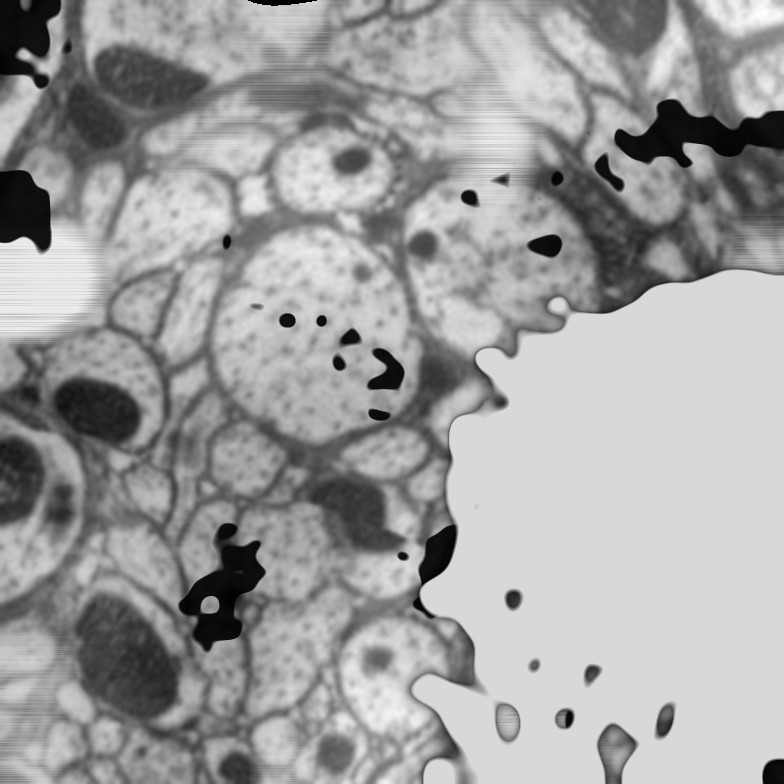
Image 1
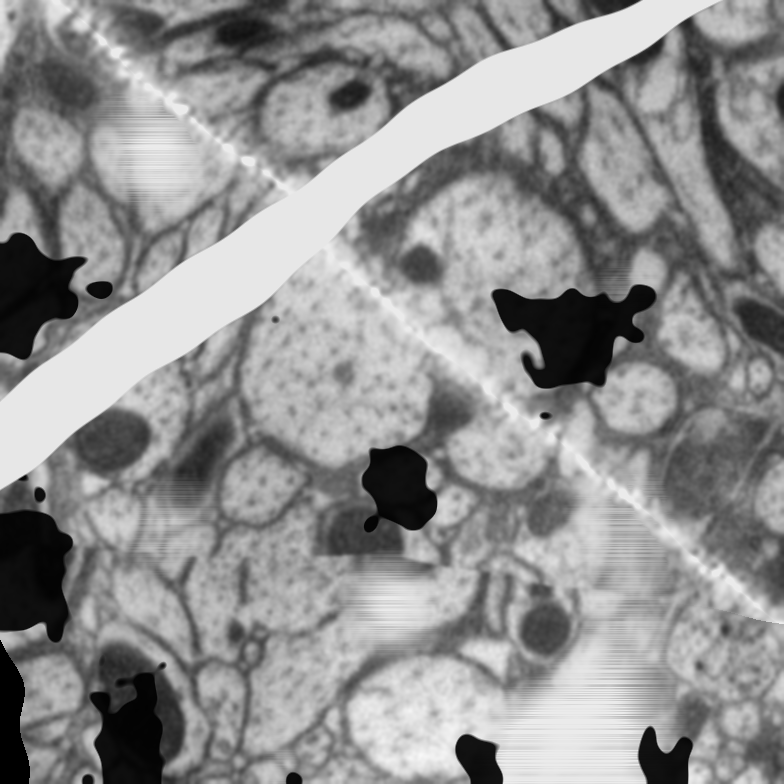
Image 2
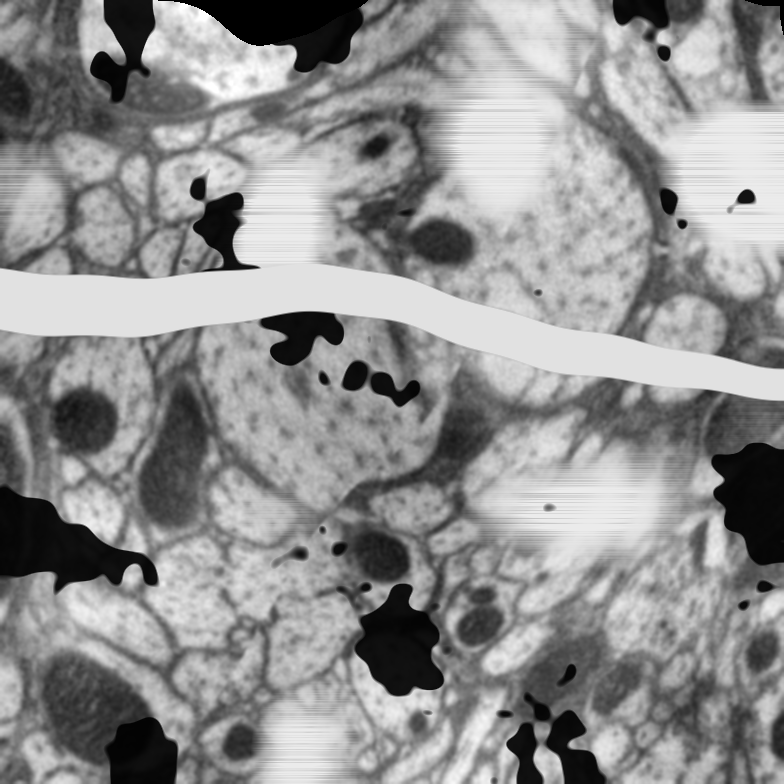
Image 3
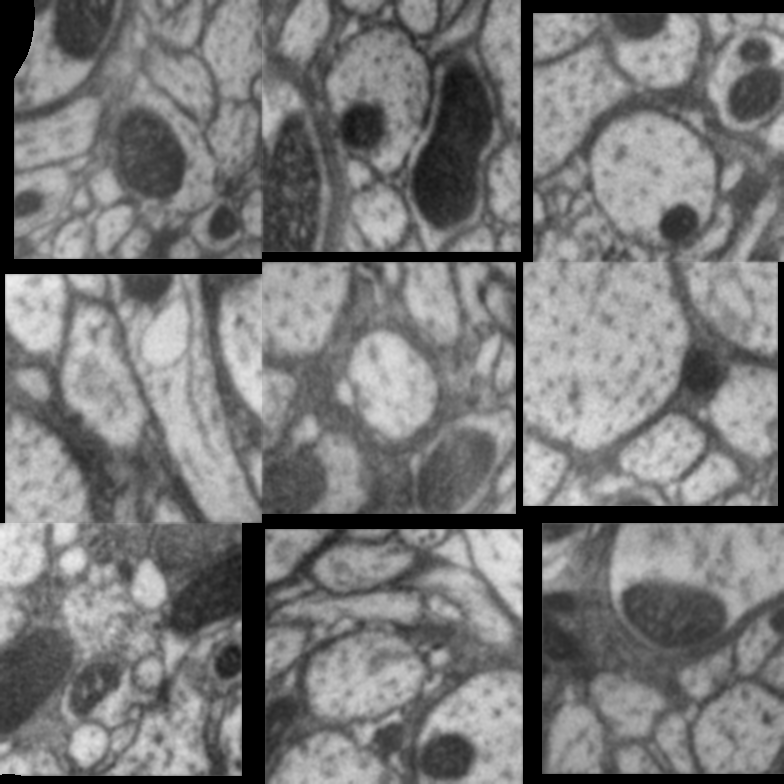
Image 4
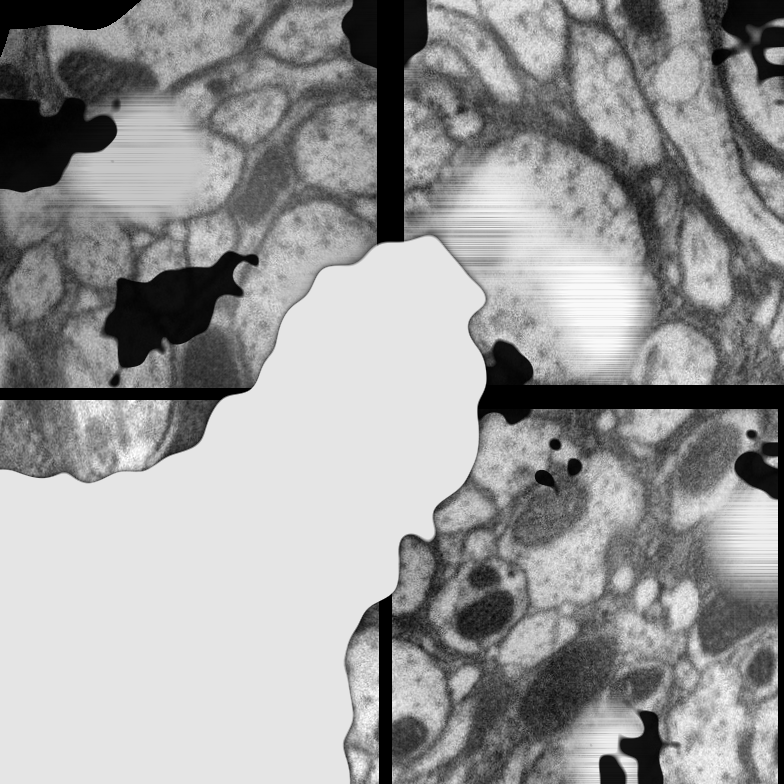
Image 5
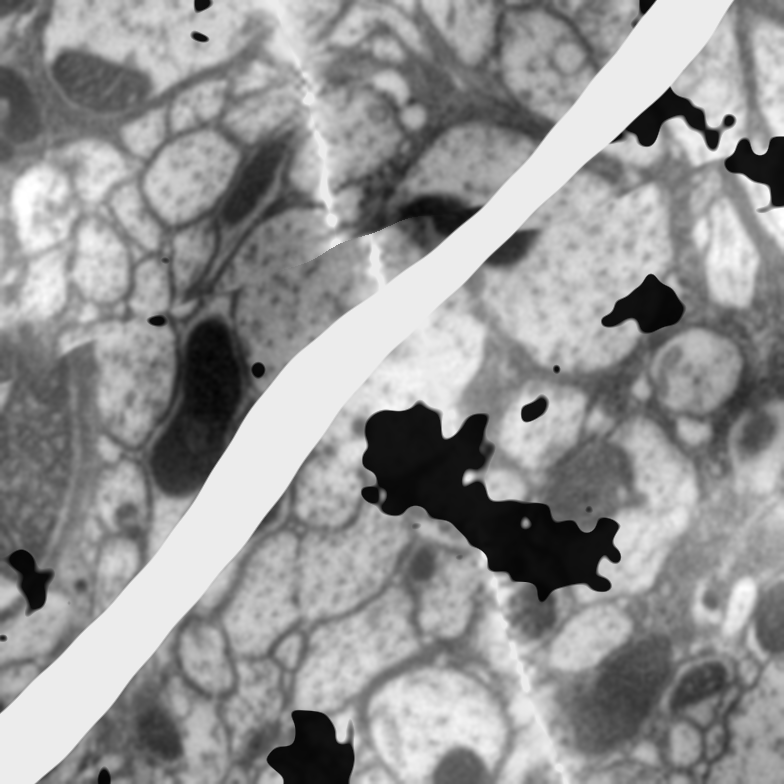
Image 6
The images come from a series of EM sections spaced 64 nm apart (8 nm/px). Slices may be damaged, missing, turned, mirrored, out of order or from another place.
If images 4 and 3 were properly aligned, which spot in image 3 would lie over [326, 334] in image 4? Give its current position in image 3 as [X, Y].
[626, 317]

